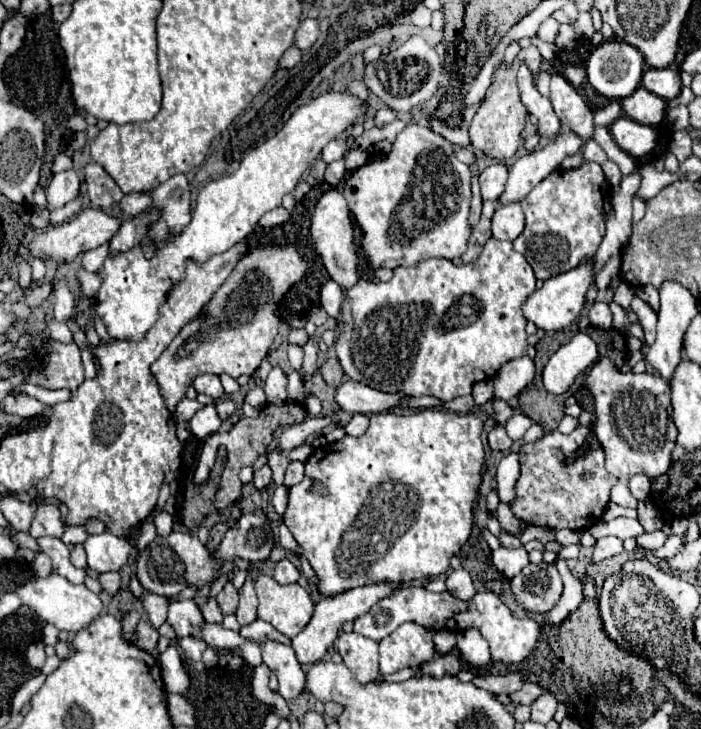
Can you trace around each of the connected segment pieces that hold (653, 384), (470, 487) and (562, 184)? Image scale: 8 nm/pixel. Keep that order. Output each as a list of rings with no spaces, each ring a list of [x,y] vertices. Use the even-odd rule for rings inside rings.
[[[601,358],[587,376],[587,388],[595,398],[593,432],[605,450],[605,468],[618,483],[611,488],[611,502],[619,506],[638,506],[638,500],[628,488],[629,478],[635,474],[657,476],[669,470],[671,450],[675,448],[677,428],[671,420],[671,388],[657,374],[619,372],[609,358]],[[661,414],[661,440],[659,440]]]
[[[419,410],[411,414],[373,414],[367,432],[359,438],[345,436],[339,442],[319,446],[307,460],[305,478],[297,486],[289,488],[289,504],[283,514],[283,522],[291,530],[297,544],[303,548],[303,556],[309,560],[311,568],[317,576],[317,590],[321,596],[337,596],[339,592],[347,592],[357,586],[365,584],[379,584],[379,582],[397,582],[397,584],[411,584],[425,578],[433,578],[445,574],[449,570],[449,560],[453,554],[459,554],[461,546],[469,540],[473,530],[473,500],[477,496],[481,484],[481,470],[485,460],[485,450],[481,442],[483,420],[487,418],[485,412],[469,412],[469,414],[455,414],[443,410]]]
[[[585,162],[573,170],[555,170],[541,180],[521,202],[525,230],[513,240],[513,248],[531,264],[537,280],[569,272],[593,256],[603,240],[607,208],[611,208],[611,184],[601,164]]]

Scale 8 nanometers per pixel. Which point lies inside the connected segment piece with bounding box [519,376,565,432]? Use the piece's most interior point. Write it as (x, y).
(544, 408)

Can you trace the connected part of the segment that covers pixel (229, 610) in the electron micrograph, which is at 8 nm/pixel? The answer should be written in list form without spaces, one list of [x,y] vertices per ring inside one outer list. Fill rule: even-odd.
[[[227,582],[227,584],[223,586],[223,590],[217,594],[215,600],[217,600],[217,604],[219,604],[223,616],[235,614],[237,602],[239,602],[239,592],[237,592],[237,588],[235,588],[231,582]]]

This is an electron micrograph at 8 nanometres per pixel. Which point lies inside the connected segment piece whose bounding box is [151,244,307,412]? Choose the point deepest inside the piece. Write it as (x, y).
(233, 333)

